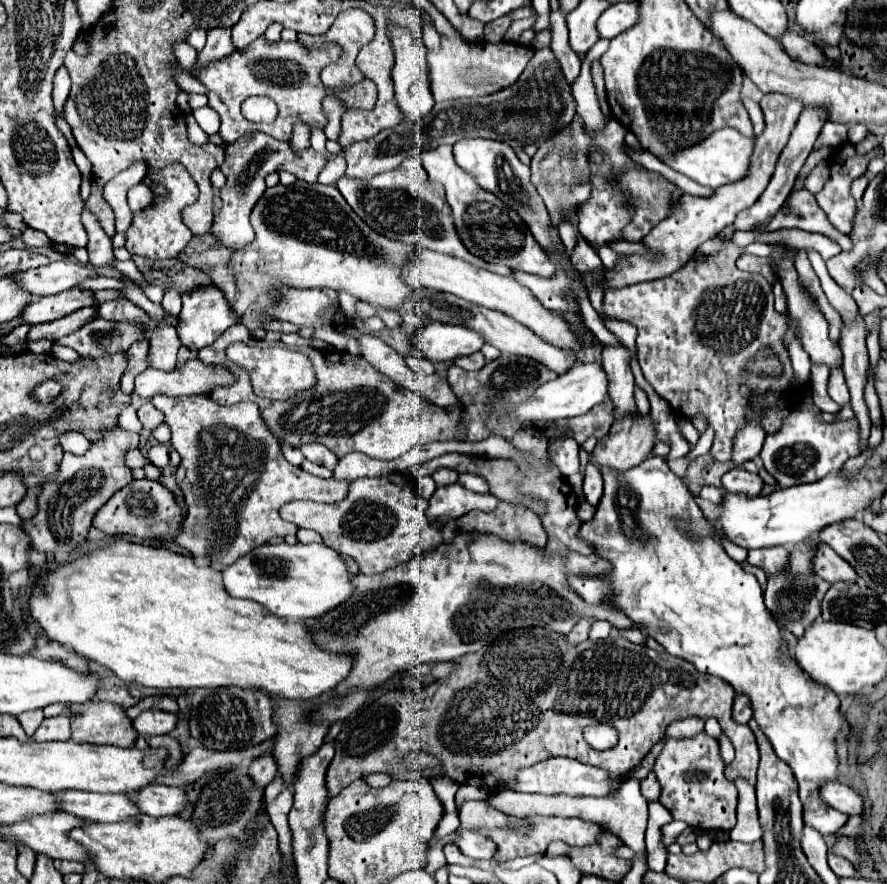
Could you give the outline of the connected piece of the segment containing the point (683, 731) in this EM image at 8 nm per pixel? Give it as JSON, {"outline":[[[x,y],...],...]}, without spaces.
{"outline":[[[683,719],[679,723],[671,723],[671,727],[667,727],[667,735],[669,737],[693,737],[703,731],[703,725],[705,723],[701,719]]]}

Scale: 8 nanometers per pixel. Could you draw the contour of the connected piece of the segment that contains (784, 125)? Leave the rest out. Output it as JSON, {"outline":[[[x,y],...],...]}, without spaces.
{"outline":[[[763,95],[761,109],[765,115],[765,129],[755,141],[755,153],[751,159],[751,171],[749,171],[747,179],[743,179],[739,183],[731,183],[723,189],[719,187],[715,191],[715,195],[707,197],[707,199],[683,195],[675,207],[675,213],[669,215],[667,219],[663,219],[659,225],[655,225],[653,231],[645,237],[647,253],[651,253],[655,257],[649,259],[647,255],[639,255],[639,253],[621,255],[613,269],[603,269],[601,281],[599,281],[603,285],[603,289],[621,289],[627,285],[635,285],[639,281],[653,281],[653,279],[661,279],[661,277],[675,273],[691,259],[691,255],[697,251],[699,245],[703,245],[707,239],[713,239],[723,227],[727,227],[735,221],[735,215],[739,211],[751,207],[759,199],[759,195],[765,191],[765,187],[775,171],[779,155],[785,149],[789,135],[799,119],[799,113],[803,107],[795,99],[787,99],[785,95]]]}

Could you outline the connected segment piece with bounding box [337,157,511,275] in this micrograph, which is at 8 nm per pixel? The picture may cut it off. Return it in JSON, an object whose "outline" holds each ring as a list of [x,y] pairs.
{"outline":[[[411,157],[403,161],[397,169],[385,171],[375,175],[369,181],[359,181],[351,177],[341,177],[337,181],[337,189],[345,197],[345,201],[351,205],[351,209],[375,231],[381,235],[387,235],[389,239],[399,239],[405,243],[413,243],[417,247],[425,247],[431,251],[439,251],[445,255],[459,257],[467,263],[473,263],[475,267],[489,269],[493,273],[509,275],[511,269],[503,265],[491,265],[483,259],[471,255],[463,243],[459,243],[459,235],[455,235],[455,227],[451,223],[451,209],[447,207],[447,199],[443,199],[443,189],[439,183],[429,181],[427,171],[419,157]]]}

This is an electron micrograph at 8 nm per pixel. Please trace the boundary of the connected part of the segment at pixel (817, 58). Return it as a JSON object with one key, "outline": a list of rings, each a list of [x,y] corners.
{"outline":[[[793,31],[783,35],[783,39],[779,43],[785,47],[785,51],[789,51],[791,57],[799,59],[801,63],[807,63],[807,65],[827,65],[829,63],[827,55],[821,51],[821,47],[815,47],[815,43],[807,41],[803,35],[797,35]]]}

